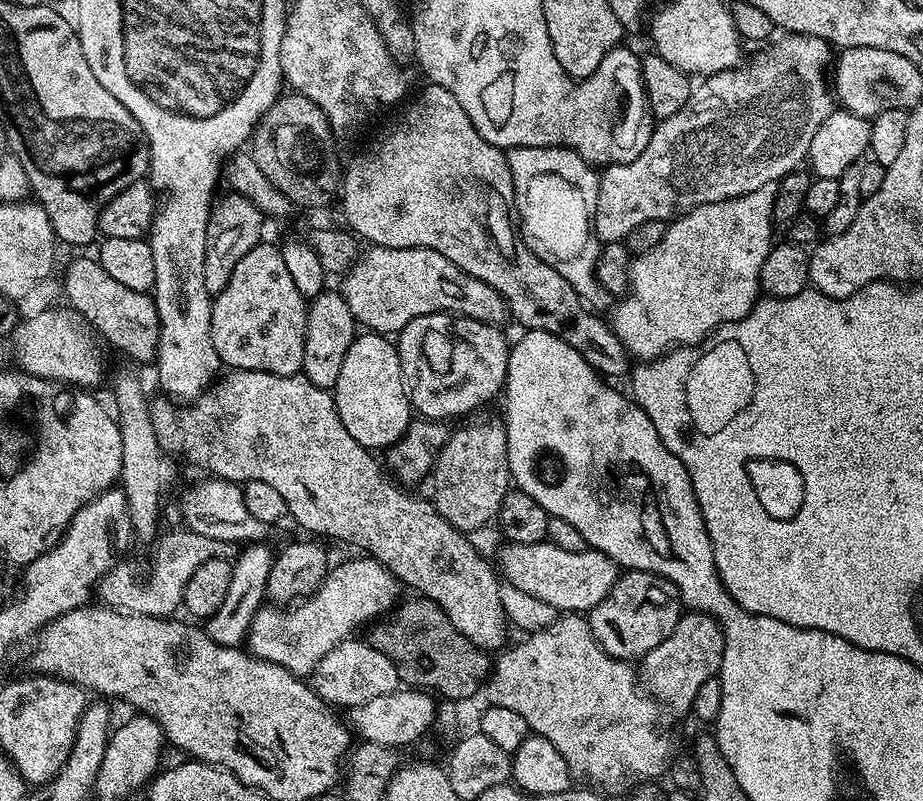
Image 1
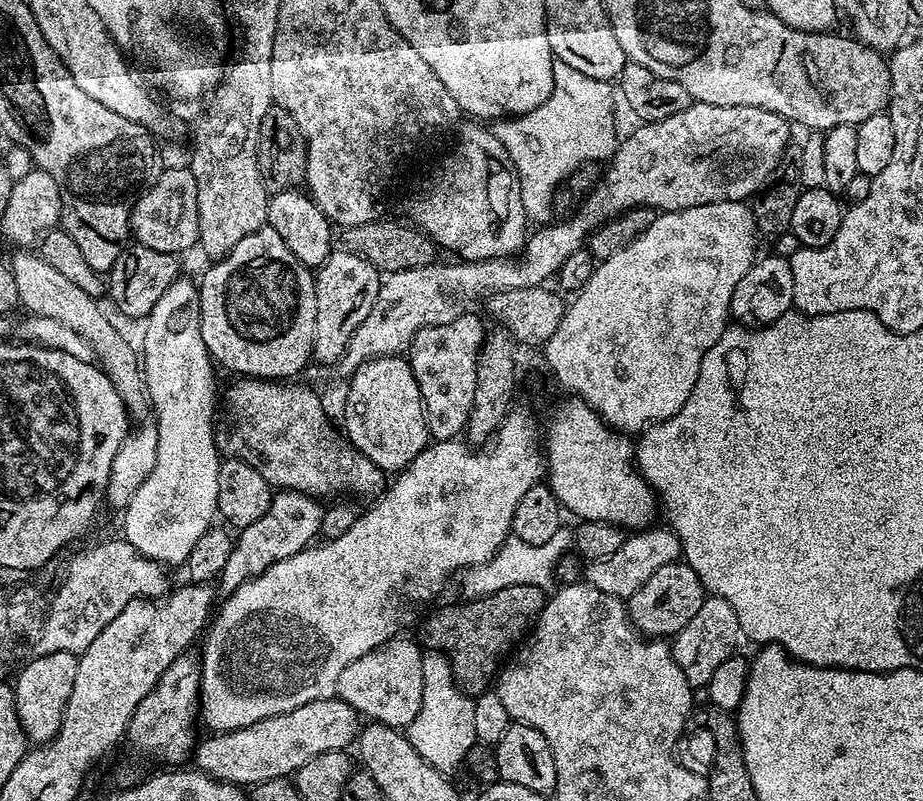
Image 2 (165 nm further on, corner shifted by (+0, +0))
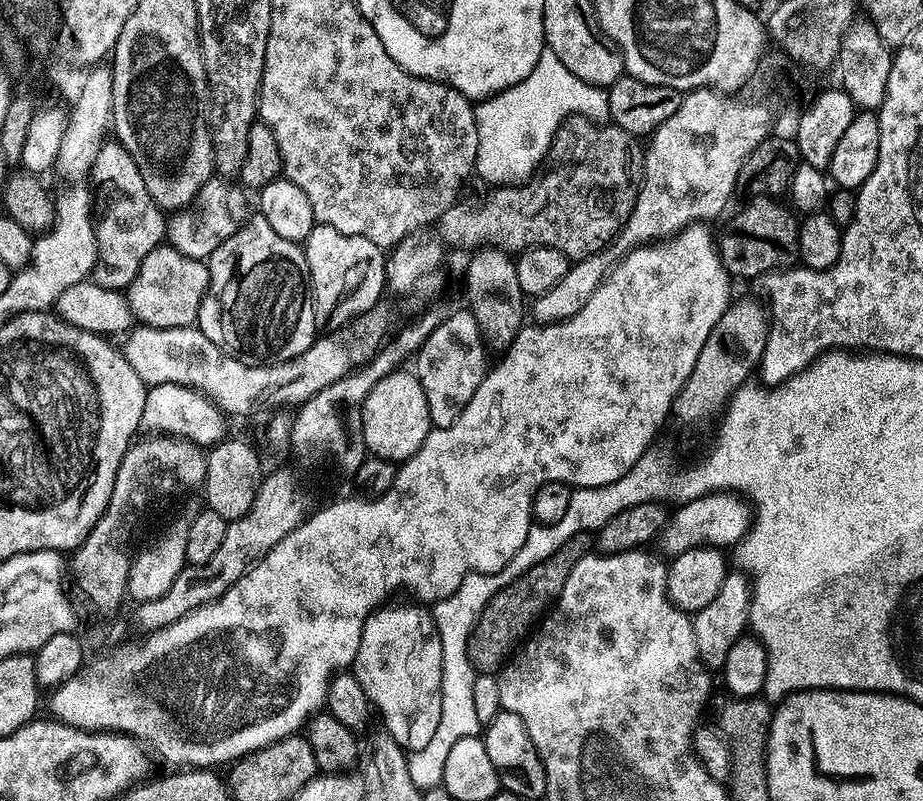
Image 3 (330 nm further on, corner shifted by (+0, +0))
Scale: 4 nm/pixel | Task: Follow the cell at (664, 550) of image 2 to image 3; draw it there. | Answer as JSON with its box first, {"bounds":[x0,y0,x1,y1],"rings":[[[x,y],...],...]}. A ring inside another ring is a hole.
{"bounds":[658,492,749,558],"rings":[[[712,492],[708,496],[699,496],[679,505],[669,515],[658,537],[661,548],[659,551],[665,557],[675,558],[678,554],[686,554],[686,550],[695,548],[728,550],[744,539],[749,523],[749,505],[739,495],[731,492]]]}

